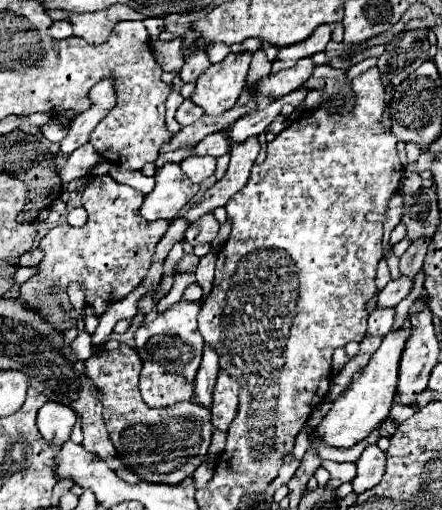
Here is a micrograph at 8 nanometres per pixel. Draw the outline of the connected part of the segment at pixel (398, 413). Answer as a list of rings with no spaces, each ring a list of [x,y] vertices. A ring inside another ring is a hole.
[[[396,403],[392,407],[392,411],[390,411],[390,419],[396,421],[396,423],[404,423],[412,413],[414,413],[414,407],[410,407],[410,405],[398,405]]]

